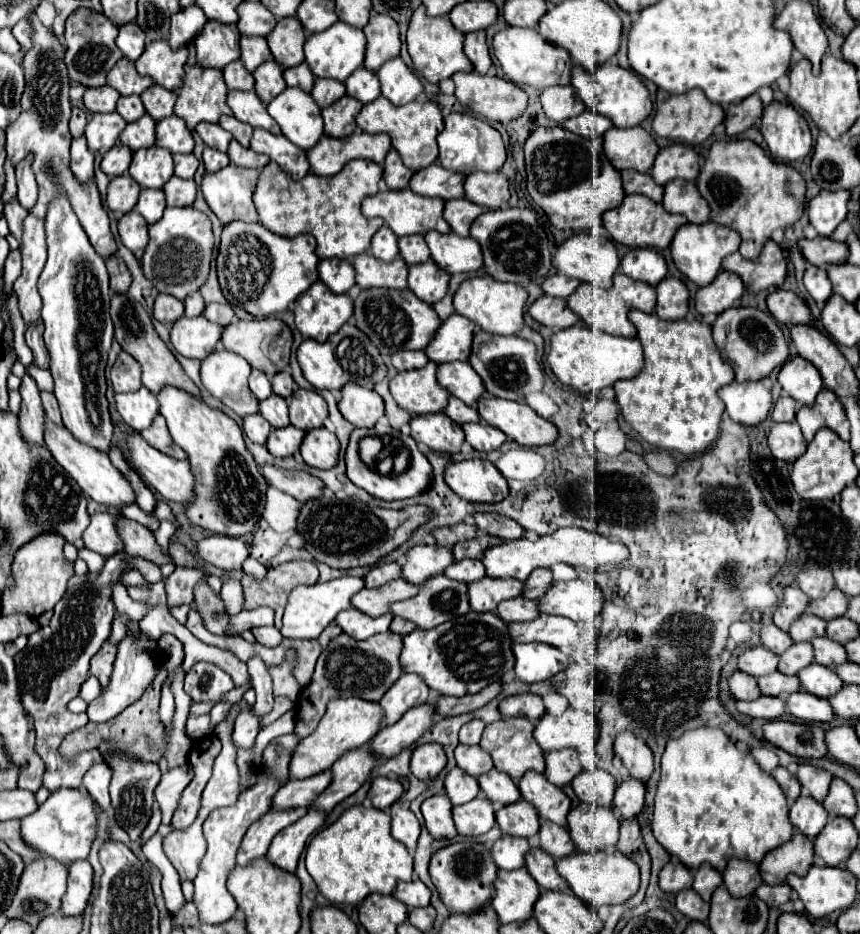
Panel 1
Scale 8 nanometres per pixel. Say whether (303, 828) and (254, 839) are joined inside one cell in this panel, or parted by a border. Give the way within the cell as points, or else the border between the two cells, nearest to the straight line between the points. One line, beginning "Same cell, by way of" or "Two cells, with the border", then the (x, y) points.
Two cells, with the border (266, 856), (272, 839), (277, 834), (280, 834), (280, 831), (283, 831), (288, 825), (301, 819), (309, 810)

